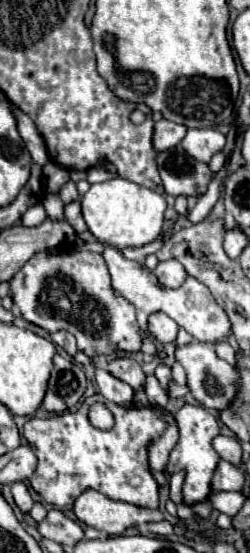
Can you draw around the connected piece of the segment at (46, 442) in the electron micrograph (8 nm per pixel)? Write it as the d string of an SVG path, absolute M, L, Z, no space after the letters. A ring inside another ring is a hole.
M93 394L83 400L77 412L63 412L51 418L29 418L23 426L23 436L29 448L37 456L39 464L31 476L33 490L43 502L63 508L71 506L85 490L97 490L111 500L121 500L139 508L159 506L159 484L149 468L149 442L159 438L167 430L167 422L161 418L161 410L155 406L119 406L105 400L101 394ZM95 402L103 402L115 416L111 430L99 430L89 424L87 412Z

